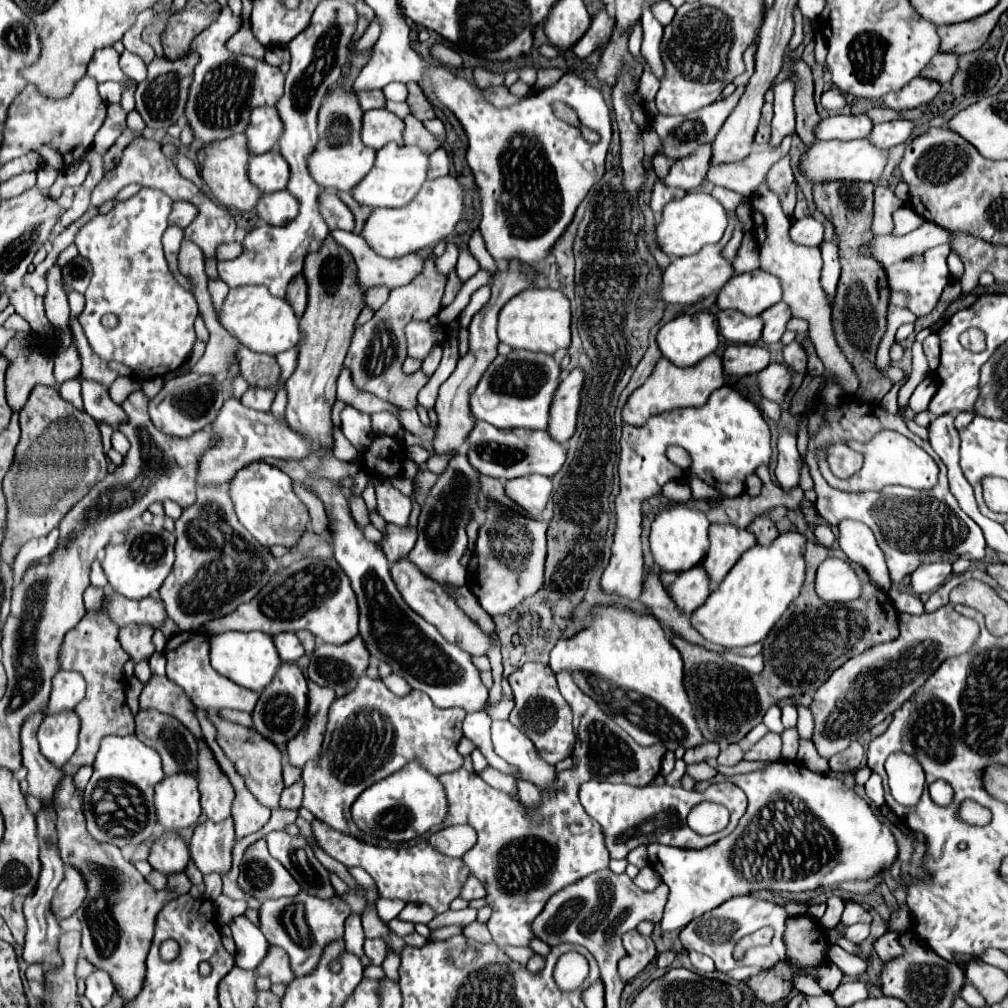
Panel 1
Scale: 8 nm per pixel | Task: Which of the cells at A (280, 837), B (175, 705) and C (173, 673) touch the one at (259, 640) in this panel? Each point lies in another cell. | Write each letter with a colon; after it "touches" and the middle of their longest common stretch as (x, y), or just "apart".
A: apart
B: apart
C: touches (226, 676)

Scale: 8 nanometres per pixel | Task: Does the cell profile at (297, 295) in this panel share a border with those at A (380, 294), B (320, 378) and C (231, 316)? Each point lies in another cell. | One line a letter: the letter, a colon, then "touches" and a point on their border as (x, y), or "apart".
A: apart
B: touches (307, 294)
C: touches (291, 308)

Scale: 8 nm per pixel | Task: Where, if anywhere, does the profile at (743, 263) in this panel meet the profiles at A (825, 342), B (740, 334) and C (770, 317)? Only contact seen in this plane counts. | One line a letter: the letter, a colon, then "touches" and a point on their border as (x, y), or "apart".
A: touches (758, 247)
B: apart
C: apart

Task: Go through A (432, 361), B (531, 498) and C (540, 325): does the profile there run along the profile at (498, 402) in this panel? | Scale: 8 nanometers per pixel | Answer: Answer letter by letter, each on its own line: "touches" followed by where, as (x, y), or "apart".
A: apart
B: apart
C: touches (534, 351)

